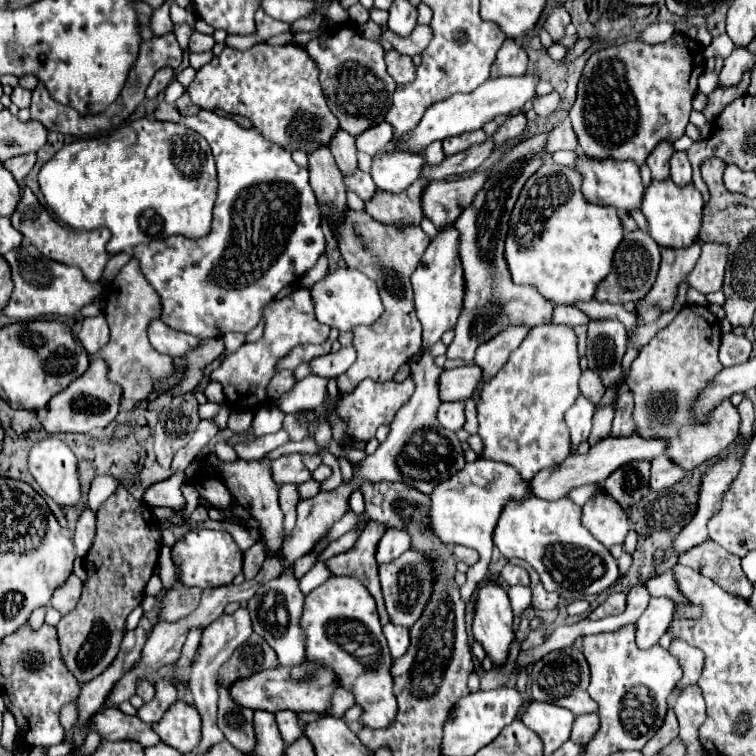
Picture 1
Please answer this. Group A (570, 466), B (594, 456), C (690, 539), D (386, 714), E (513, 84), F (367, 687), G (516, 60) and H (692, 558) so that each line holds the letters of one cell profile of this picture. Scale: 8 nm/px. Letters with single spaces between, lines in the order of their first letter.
A B
C
D F
E
G
H

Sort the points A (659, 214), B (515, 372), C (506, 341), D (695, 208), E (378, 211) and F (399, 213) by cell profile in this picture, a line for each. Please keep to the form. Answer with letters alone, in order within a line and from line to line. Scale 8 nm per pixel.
A D
B
C
E F

